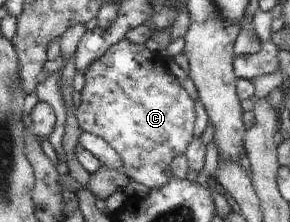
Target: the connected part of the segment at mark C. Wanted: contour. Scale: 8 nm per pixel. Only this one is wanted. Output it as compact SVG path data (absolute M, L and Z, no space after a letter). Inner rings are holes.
M124 38L113 44L99 59L89 64L89 67L82 72L85 78L85 85L83 91L79 94L81 102L73 112L77 119L77 126L81 131L96 135L101 138L118 156L124 167L126 178L145 185L148 189L159 189L164 186L172 177L169 171L169 164L171 160L178 155L181 155L186 150L189 142L192 140L192 130L195 119L194 102L185 93L185 90L179 86L177 78L174 78L161 63L160 54L149 52L144 44L135 45L128 42Z

